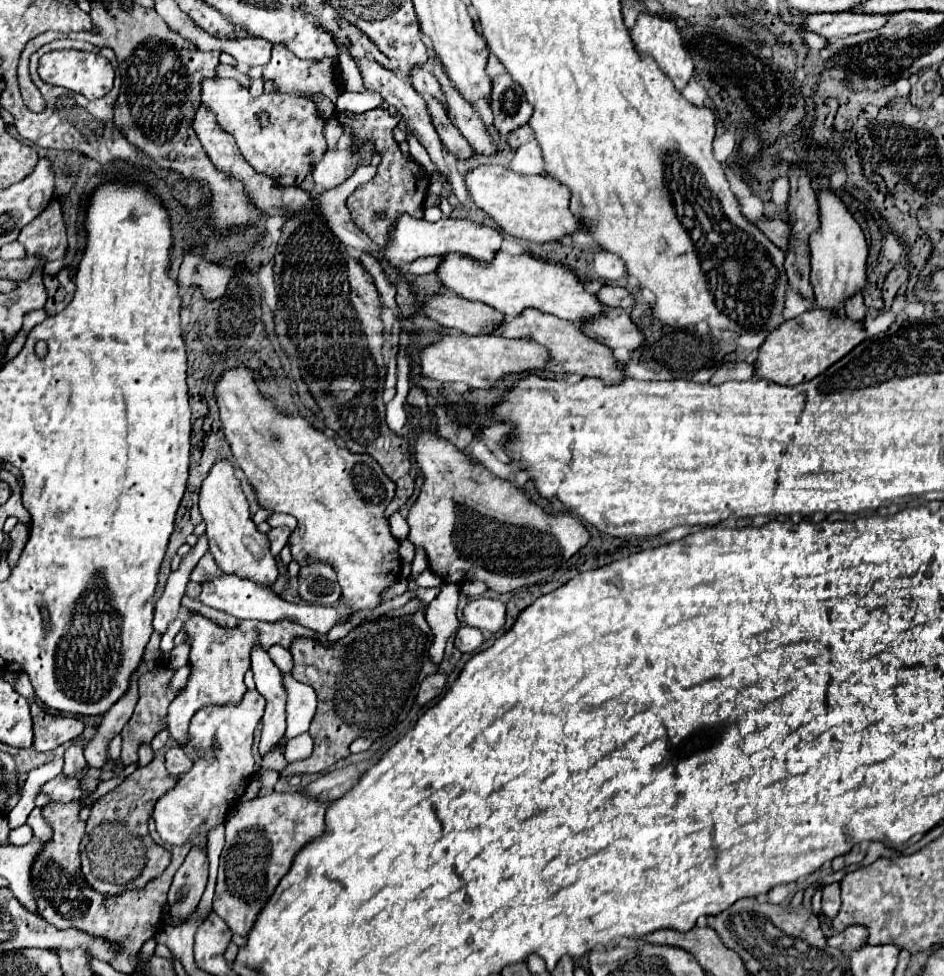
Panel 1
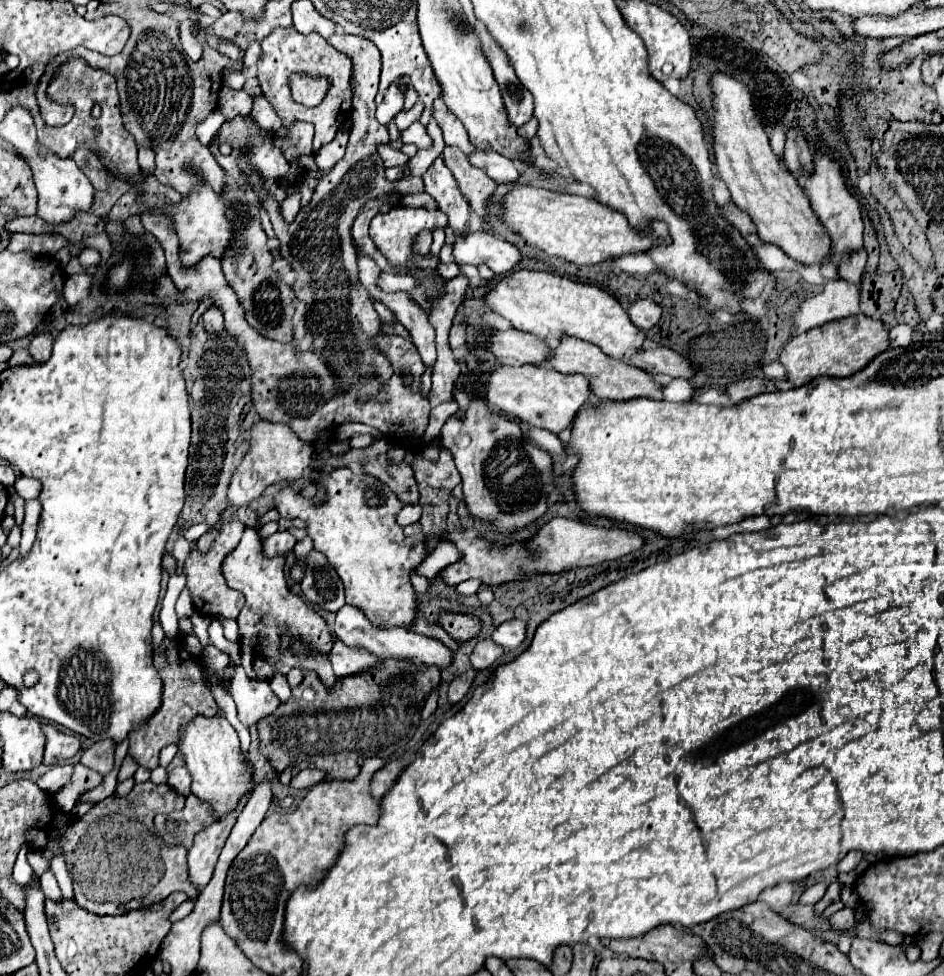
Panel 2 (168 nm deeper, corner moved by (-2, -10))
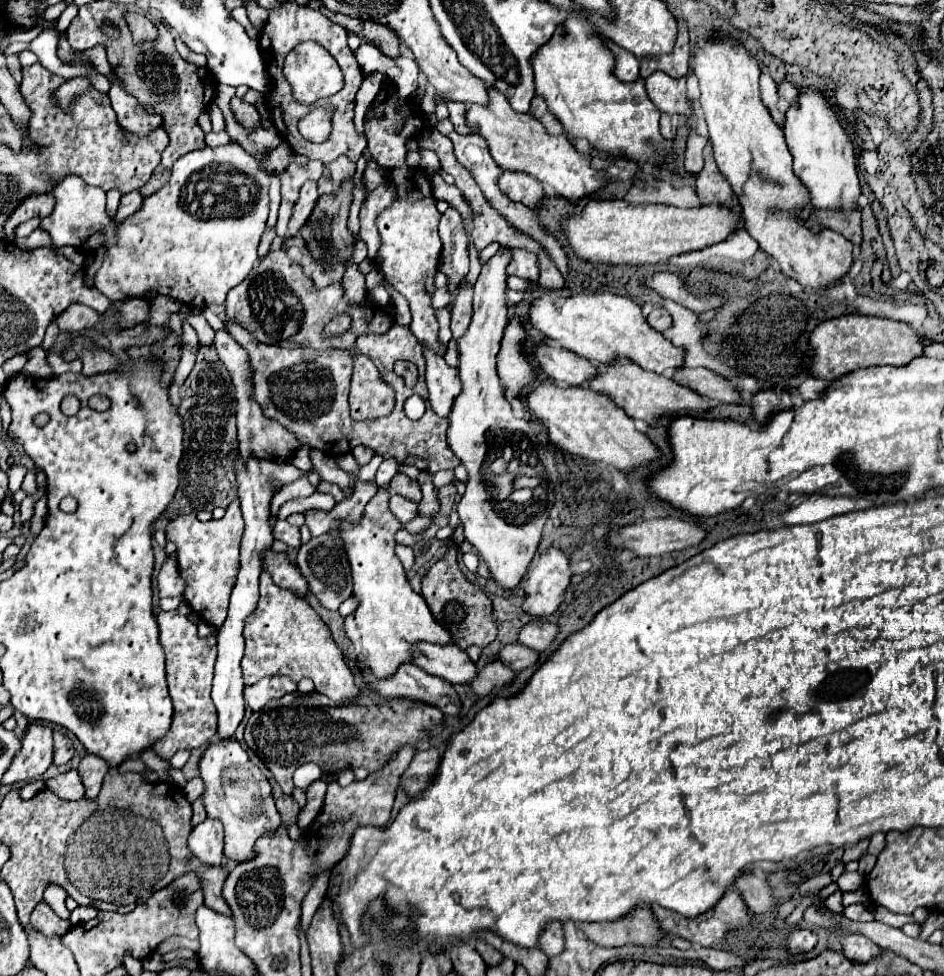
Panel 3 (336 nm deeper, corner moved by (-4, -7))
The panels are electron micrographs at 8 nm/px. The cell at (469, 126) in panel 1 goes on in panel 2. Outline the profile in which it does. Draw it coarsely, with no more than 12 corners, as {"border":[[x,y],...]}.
{"border":[[475,149],[469,163],[495,183],[519,177],[513,161],[493,149]]}

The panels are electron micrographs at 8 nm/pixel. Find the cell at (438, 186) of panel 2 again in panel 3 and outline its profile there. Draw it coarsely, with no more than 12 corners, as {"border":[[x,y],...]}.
{"border":[[457,210],[439,222],[439,270],[455,294],[469,272],[469,236]]}

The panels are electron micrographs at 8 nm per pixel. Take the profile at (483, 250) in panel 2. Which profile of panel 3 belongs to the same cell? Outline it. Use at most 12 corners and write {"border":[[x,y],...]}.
{"border":[[513,250],[509,274],[539,280],[537,254]]}

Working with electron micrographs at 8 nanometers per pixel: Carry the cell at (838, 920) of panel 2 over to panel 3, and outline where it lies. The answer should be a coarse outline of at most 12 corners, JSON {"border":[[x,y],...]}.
{"border":[[861,904],[847,906],[843,914],[855,922],[873,920],[873,912]]}

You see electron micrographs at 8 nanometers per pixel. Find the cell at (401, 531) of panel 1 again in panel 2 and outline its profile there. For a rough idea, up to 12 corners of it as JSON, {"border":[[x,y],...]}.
{"border":[[405,505],[397,513],[397,523],[407,527],[417,523],[421,517],[421,507]]}

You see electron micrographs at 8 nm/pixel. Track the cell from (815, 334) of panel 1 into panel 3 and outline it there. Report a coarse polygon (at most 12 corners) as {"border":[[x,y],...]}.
{"border":[[841,316],[811,334],[815,378],[905,366],[923,342],[905,322]]}

